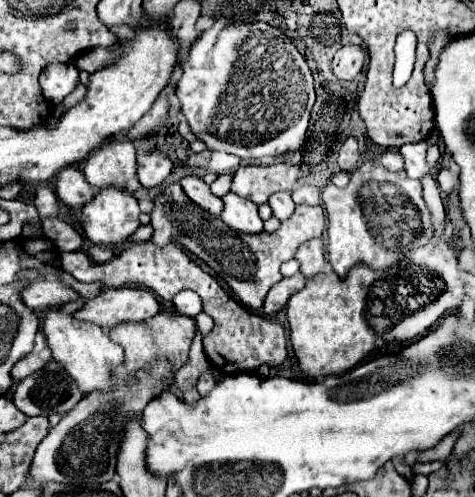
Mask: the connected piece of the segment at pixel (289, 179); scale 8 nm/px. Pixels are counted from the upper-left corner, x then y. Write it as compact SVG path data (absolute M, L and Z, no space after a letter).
M283 161L277 165L239 167L231 191L261 205L277 191L291 191L299 179L299 167Z

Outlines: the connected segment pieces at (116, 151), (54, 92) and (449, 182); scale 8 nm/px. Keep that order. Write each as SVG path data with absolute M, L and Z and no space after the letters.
M129 139L105 141L99 149L91 151L83 163L85 179L95 187L117 185L127 189L127 181L135 177L135 145Z
M53 63L43 69L39 85L51 103L61 103L79 83L79 71L73 63Z
M441 169L439 173L437 173L437 183L439 183L439 189L445 193L445 195L449 195L451 191L457 191L459 189L459 177L457 175L453 175L449 169Z

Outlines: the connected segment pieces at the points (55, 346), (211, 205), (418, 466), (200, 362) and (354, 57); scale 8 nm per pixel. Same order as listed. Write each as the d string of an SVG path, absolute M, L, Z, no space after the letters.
M51 307L45 313L43 335L53 353L53 359L57 359L59 363L65 365L67 373L77 381L77 385L83 393L113 389L115 381L111 377L111 371L121 363L123 349L121 349L121 345L117 345L109 339L109 335L103 331L103 327L75 319L71 313L63 313L59 307Z
M189 175L189 177L183 177L179 183L181 183L183 191L187 193L187 197L191 197L191 201L195 201L199 207L203 207L205 211L215 213L215 215L221 213L223 201L211 193L209 185L201 177Z
M434 461L428 463L416 463L412 469L414 475L422 474L428 476L429 474L438 471L443 466L444 461Z
M196 331L193 338L189 359L175 374L177 386L184 393L192 385L196 384L200 375L210 367L210 361L203 352L202 335Z
M341 47L333 57L333 75L343 81L353 81L365 65L365 51L361 47Z

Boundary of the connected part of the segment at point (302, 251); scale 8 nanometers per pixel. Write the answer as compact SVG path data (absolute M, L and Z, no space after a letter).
M309 239L305 241L297 253L295 259L301 263L301 273L305 277L313 277L323 271L325 255L323 255L323 241L321 239Z

